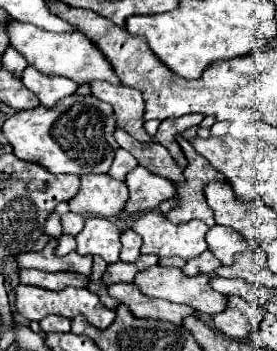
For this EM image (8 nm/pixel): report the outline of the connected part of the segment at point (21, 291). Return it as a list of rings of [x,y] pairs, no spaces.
[[[18,285],[16,287],[16,309],[22,317],[26,317],[30,321],[40,321],[46,315],[62,315],[62,317],[68,317],[68,319],[72,319],[76,315],[84,315],[98,329],[106,329],[114,321],[114,311],[106,309],[98,301],[98,295],[90,293],[88,289],[76,289],[76,287],[66,287],[62,291],[48,291],[48,289],[42,289],[42,287]]]

